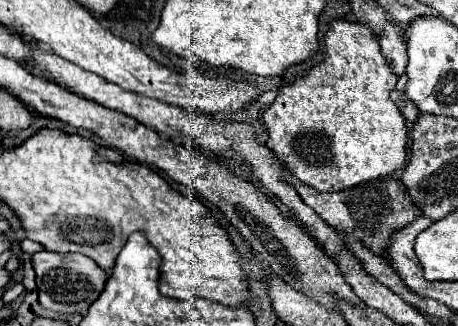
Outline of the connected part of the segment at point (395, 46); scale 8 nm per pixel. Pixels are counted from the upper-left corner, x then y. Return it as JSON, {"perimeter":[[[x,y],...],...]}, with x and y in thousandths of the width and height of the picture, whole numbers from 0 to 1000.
{"perimeter":[[[847,83],[847,95],[838,95],[838,107],[830,113],[830,144],[834,144],[834,163],[843,169],[856,218],[873,236],[886,218],[891,169],[886,169],[886,144],[882,144],[878,120],[865,113],[865,83]]]}

